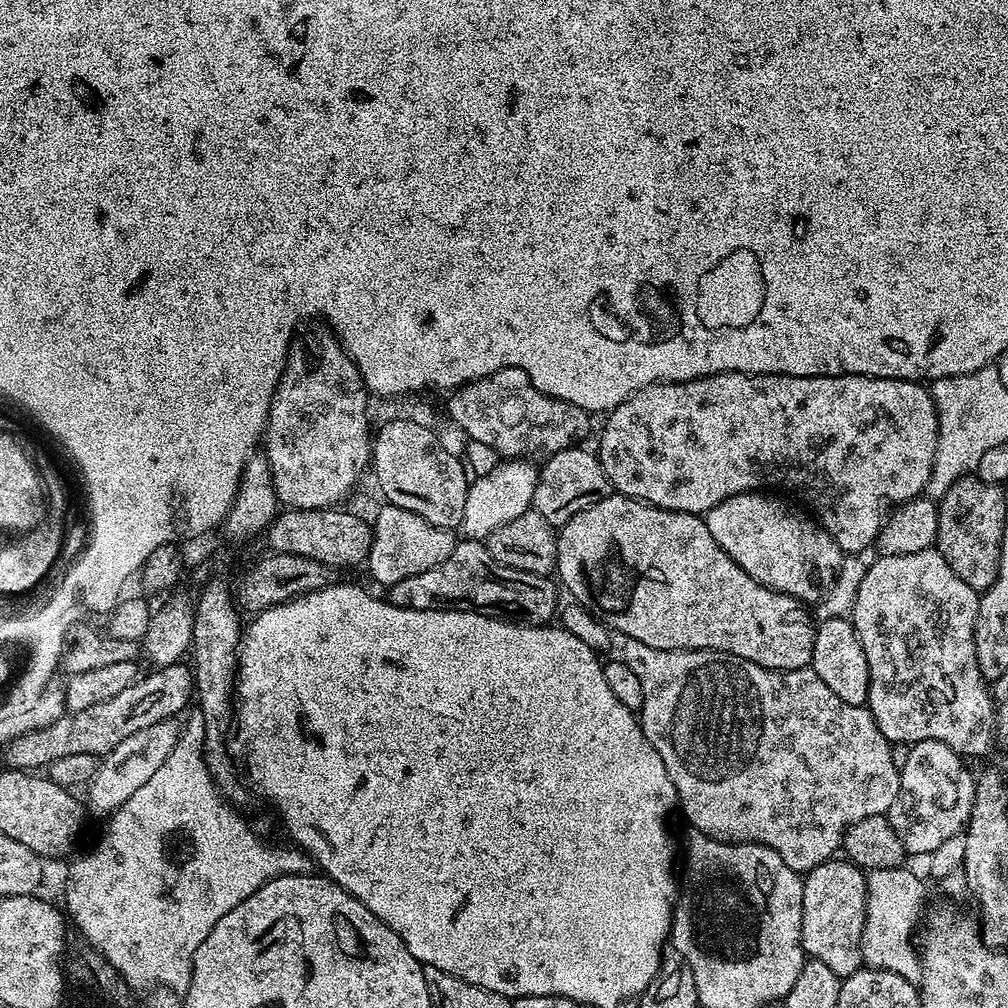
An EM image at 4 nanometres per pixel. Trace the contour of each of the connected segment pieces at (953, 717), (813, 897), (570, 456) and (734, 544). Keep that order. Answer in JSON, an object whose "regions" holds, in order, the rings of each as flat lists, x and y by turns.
{"regions":[[[929,547,912,554,898,554,897,556,877,555,877,560,869,563,865,570,862,582,858,584,857,597,850,619,854,630,858,636,858,642,862,644,862,650,866,654,866,666,868,667,868,702,867,709,872,713,874,722,878,722,878,730,887,738,888,743,895,746,897,744,907,744,909,746,922,742,923,740,933,740,942,742,950,746,962,758,968,756,984,756,988,750,993,749,994,729,996,726,996,704,993,693,990,691,989,681,978,670,978,662,974,654,974,626,978,616,978,606,980,605,981,593,977,589,971,588,942,558,942,554,937,552,935,547]],[[833,858,814,866,803,877,802,946,805,957,825,964,838,977,854,974,862,966,862,928,866,922,865,871,847,858]],[[573,446,553,452,545,460,548,461,544,465,541,463,538,468,539,476,531,507,554,526,565,524,574,518,574,514,594,506,594,502,602,502,602,498,613,491,595,451,587,452,584,446]],[[760,490,734,494,718,502,718,506,706,513,706,526,714,536,714,542,718,542,718,546,722,546,722,550,726,550,726,554,730,554,730,558,734,558,734,562,742,566,746,574,750,574,750,578,770,590,794,597,805,606,815,606,834,586,846,554,811,515,803,516,802,513,795,512,790,505,783,504,780,500,771,500,768,496,771,495]]]}

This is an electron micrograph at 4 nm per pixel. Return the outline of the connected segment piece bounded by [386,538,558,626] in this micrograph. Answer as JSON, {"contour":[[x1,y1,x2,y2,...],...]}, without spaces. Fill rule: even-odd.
{"contour":[[464,538,450,550,446,562,391,584,386,599,389,604,406,610,462,610,510,620,513,624,544,626,558,612,557,585,550,581,548,576,514,570,492,557,487,543]]}

